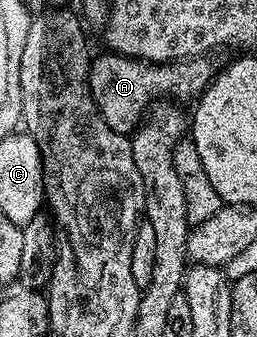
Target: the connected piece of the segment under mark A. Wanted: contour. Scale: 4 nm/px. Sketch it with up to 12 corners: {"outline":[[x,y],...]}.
{"outline":[[94,54],[89,92],[132,136],[158,101],[196,100],[212,58],[146,63]]}

